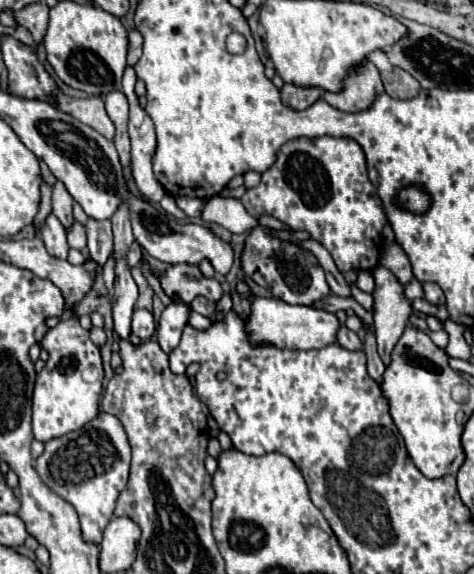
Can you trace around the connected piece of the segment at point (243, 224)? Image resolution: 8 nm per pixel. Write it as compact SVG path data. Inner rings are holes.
M215 195L205 203L201 219L213 221L229 229L231 233L249 233L251 229L259 227L259 221L243 209L243 203L235 197L221 197Z

